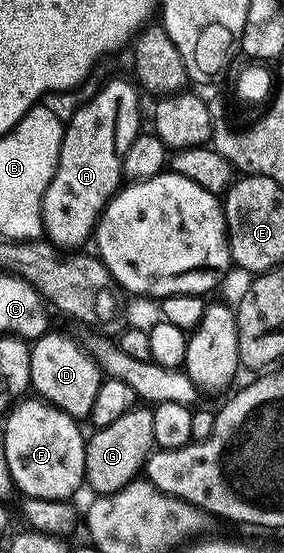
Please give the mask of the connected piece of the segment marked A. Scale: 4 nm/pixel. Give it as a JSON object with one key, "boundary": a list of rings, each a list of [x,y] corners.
{"boundary":[[[117,78],[106,81],[101,91],[89,102],[83,104],[75,112],[75,116],[64,123],[65,135],[62,137],[62,150],[58,156],[58,167],[51,182],[47,184],[46,194],[42,198],[41,218],[44,226],[44,237],[52,242],[54,246],[65,252],[73,252],[85,241],[94,237],[97,220],[105,211],[105,205],[110,202],[113,195],[123,185],[121,172],[121,157],[131,148],[137,135],[142,133],[141,126],[141,102],[137,99],[138,87],[132,81],[124,82]]]}

